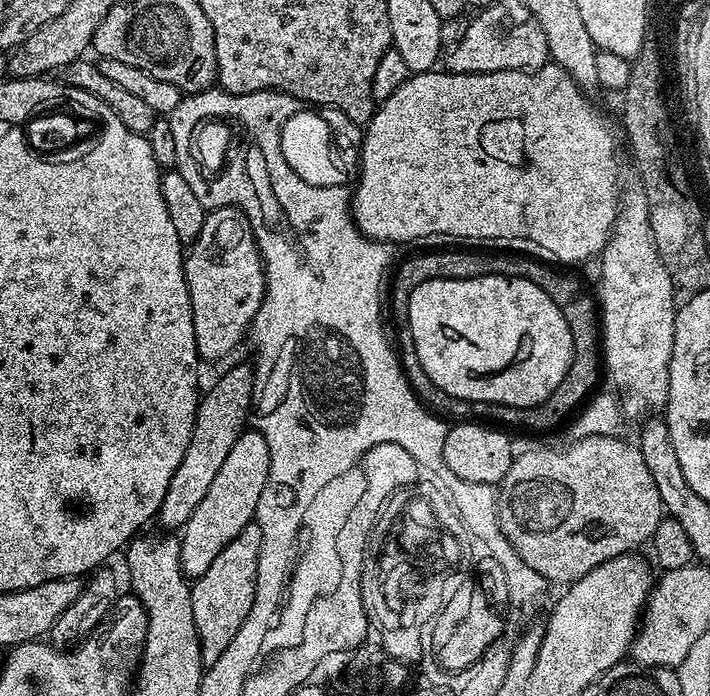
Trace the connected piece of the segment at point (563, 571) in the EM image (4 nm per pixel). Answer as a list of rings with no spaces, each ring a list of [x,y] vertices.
[[[619,435],[581,436],[573,439],[571,441],[573,444],[565,452],[560,448],[528,448],[525,452],[517,451],[513,455],[510,470],[506,470],[506,478],[498,485],[496,513],[502,534],[508,539],[510,546],[514,546],[518,558],[522,558],[522,562],[526,562],[530,570],[538,570],[538,574],[542,574],[542,578],[549,585],[567,586],[578,582],[578,578],[590,574],[590,570],[594,570],[596,566],[602,566],[602,562],[610,562],[610,558],[629,555],[639,544],[647,545],[658,530],[660,521],[666,516],[664,503],[658,494],[658,486],[654,486],[654,477],[646,466],[646,458],[642,458],[640,449],[635,443],[627,444],[620,439]]]

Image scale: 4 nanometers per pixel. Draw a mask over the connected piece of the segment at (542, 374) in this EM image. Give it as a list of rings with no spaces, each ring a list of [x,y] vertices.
[[[483,276],[482,278],[466,278],[465,280],[427,280],[407,293],[408,296],[408,332],[412,335],[411,351],[415,352],[422,370],[446,394],[450,394],[459,400],[471,400],[472,402],[494,402],[505,404],[511,408],[535,408],[543,405],[550,394],[554,394],[562,378],[566,377],[567,368],[571,364],[572,339],[570,338],[570,326],[566,326],[566,318],[562,318],[562,310],[534,282],[526,278],[514,278],[513,276]]]

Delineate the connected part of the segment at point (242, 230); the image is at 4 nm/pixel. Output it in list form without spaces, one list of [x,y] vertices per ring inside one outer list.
[[[214,208],[205,215],[202,230],[184,258],[184,281],[188,284],[192,303],[196,352],[201,361],[220,360],[239,346],[243,336],[245,339],[249,335],[252,320],[264,301],[266,286],[264,259],[260,256],[250,222],[239,208]]]

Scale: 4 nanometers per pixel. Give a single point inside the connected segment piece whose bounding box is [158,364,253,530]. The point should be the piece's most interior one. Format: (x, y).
(223, 414)

